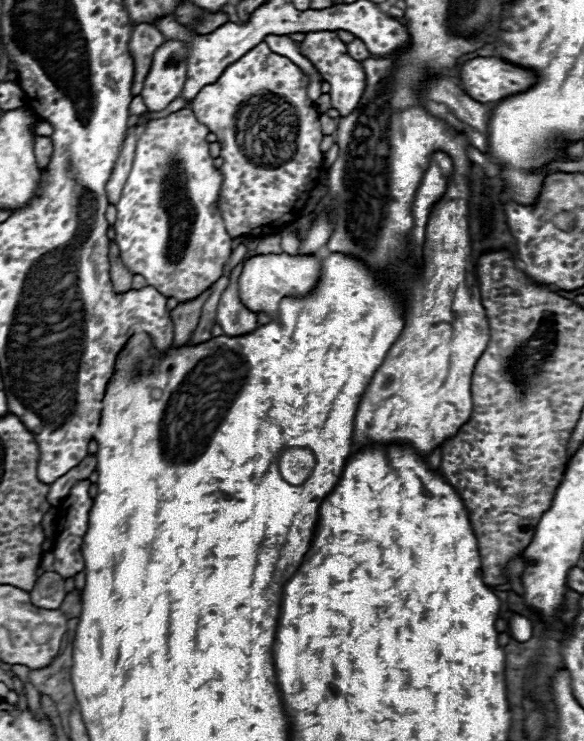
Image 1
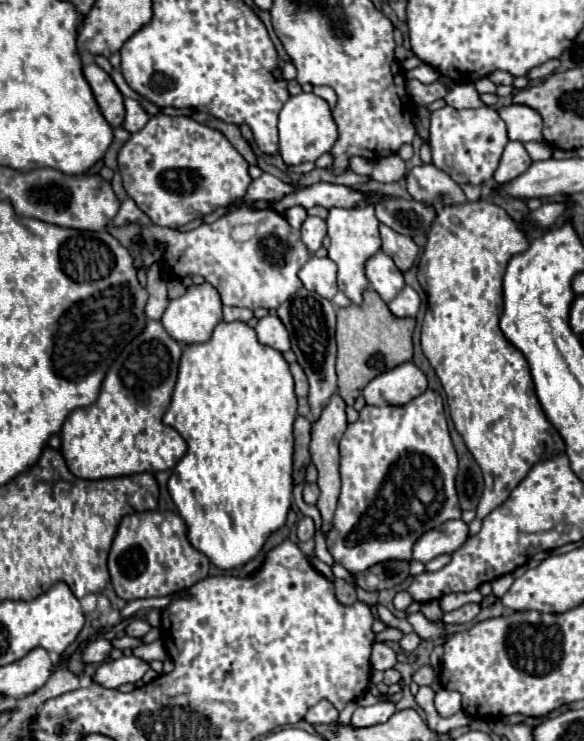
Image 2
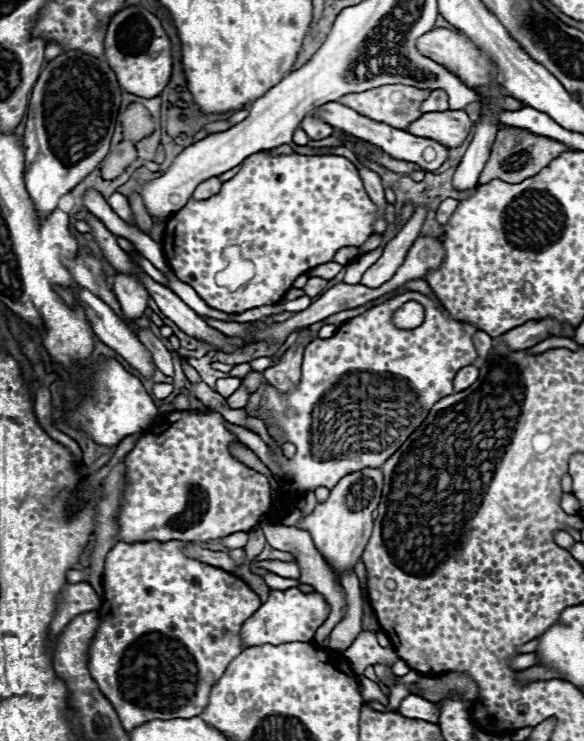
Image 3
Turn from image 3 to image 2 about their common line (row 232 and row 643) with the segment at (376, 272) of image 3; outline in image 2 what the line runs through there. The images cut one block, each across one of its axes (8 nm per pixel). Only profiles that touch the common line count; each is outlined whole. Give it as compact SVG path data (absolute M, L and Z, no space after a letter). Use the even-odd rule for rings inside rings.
M414 632L404 634L404 636L402 636L402 640L400 640L398 644L400 644L400 648L402 648L404 652L414 652L414 648L420 644L420 636L418 636L418 634L414 634Z

